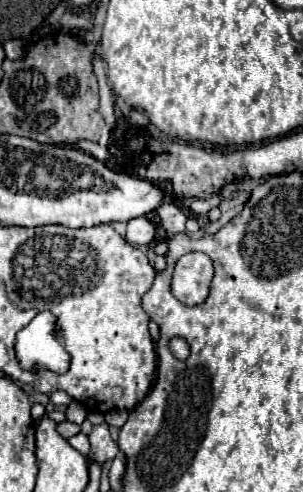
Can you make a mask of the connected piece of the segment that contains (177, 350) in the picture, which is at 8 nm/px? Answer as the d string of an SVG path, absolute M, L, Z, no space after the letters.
M179 336L171 338L171 340L169 340L169 348L171 348L171 354L173 354L175 358L187 360L187 356L189 356L189 344L187 344L183 338L179 338Z

